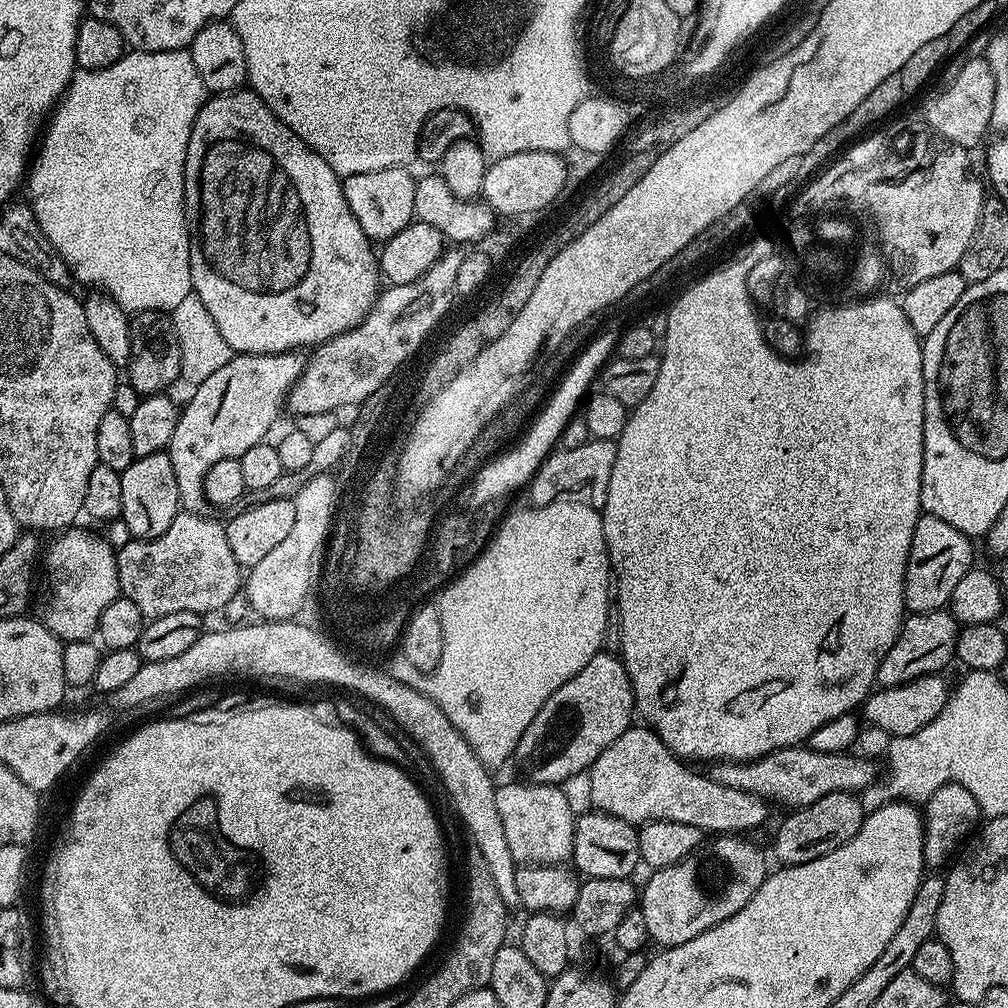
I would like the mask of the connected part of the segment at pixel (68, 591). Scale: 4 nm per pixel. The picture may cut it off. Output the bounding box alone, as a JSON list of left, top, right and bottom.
[38,526,120,642]

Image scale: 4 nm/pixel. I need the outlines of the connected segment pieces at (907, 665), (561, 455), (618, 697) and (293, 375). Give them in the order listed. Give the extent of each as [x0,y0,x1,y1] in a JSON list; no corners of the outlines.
[[876,610,957,688],[527,439,616,509],[514,650,634,785],[166,350,305,514]]

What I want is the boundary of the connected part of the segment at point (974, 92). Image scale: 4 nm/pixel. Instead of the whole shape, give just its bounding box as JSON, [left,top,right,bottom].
[924,54,994,150]

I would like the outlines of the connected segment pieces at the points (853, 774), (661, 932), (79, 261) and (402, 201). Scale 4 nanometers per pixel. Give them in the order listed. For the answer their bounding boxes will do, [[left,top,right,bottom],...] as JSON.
[[706,746,878,810],[638,834,766,949],[26,49,207,314],[343,167,416,242]]

